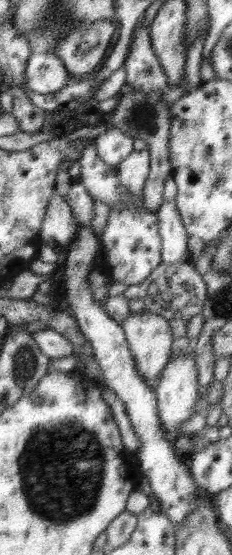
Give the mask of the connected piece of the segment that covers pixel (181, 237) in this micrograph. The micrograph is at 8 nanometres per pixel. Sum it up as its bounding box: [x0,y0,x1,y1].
[155,202,189,264]

